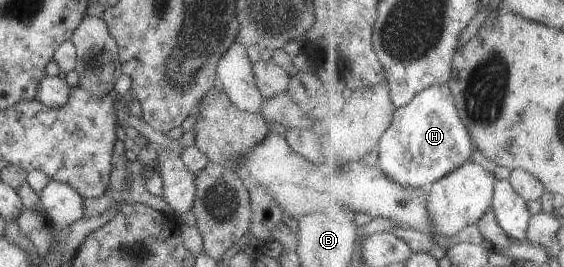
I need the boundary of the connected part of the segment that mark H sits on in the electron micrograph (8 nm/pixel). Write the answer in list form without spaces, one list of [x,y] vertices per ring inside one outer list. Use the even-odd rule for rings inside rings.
[[[446,84],[431,85],[417,93],[409,104],[397,108],[392,125],[384,132],[377,149],[379,153],[379,161],[376,161],[378,167],[387,173],[391,180],[409,188],[428,188],[434,182],[460,168],[468,160],[481,159],[477,146],[473,142],[473,135],[469,132],[468,126],[458,111],[453,91]]]

